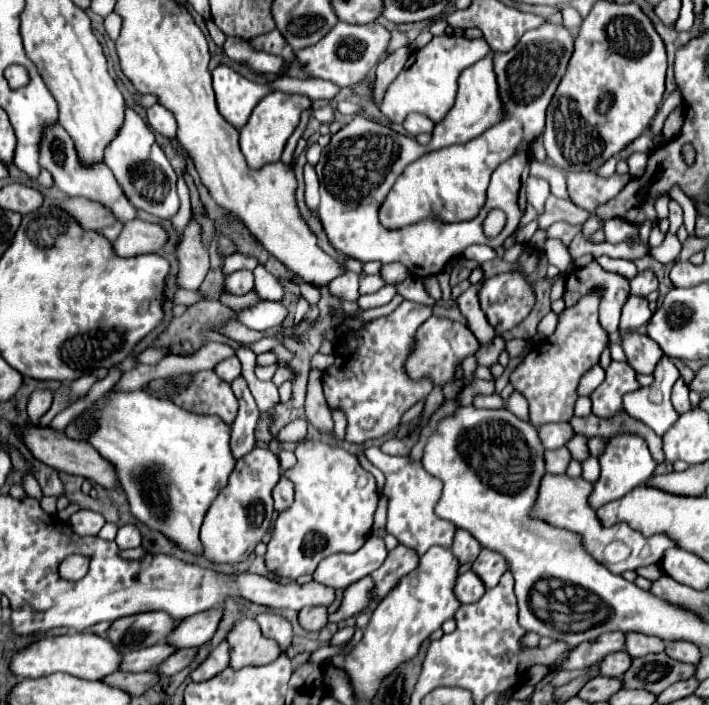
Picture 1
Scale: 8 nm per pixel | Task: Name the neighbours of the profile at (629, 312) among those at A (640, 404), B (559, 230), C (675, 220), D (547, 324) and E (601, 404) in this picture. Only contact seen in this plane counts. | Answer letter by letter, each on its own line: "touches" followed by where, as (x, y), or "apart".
A: apart
B: apart
C: apart
D: apart
E: apart

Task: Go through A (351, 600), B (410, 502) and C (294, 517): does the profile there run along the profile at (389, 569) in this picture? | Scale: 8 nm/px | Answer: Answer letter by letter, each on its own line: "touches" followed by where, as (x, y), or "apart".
A: touches (370, 587)
B: touches (410, 548)
C: apart

